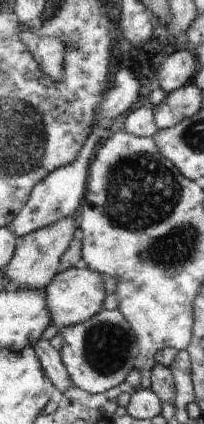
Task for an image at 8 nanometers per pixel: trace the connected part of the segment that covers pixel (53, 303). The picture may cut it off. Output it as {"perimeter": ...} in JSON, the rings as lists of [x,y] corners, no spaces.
{"perimeter":[[[84,264],[60,272],[53,281],[46,287],[47,301],[51,309],[51,319],[58,329],[83,323],[97,313],[103,311],[103,301],[105,301],[105,287],[103,286],[104,276],[98,271],[86,267]]]}

